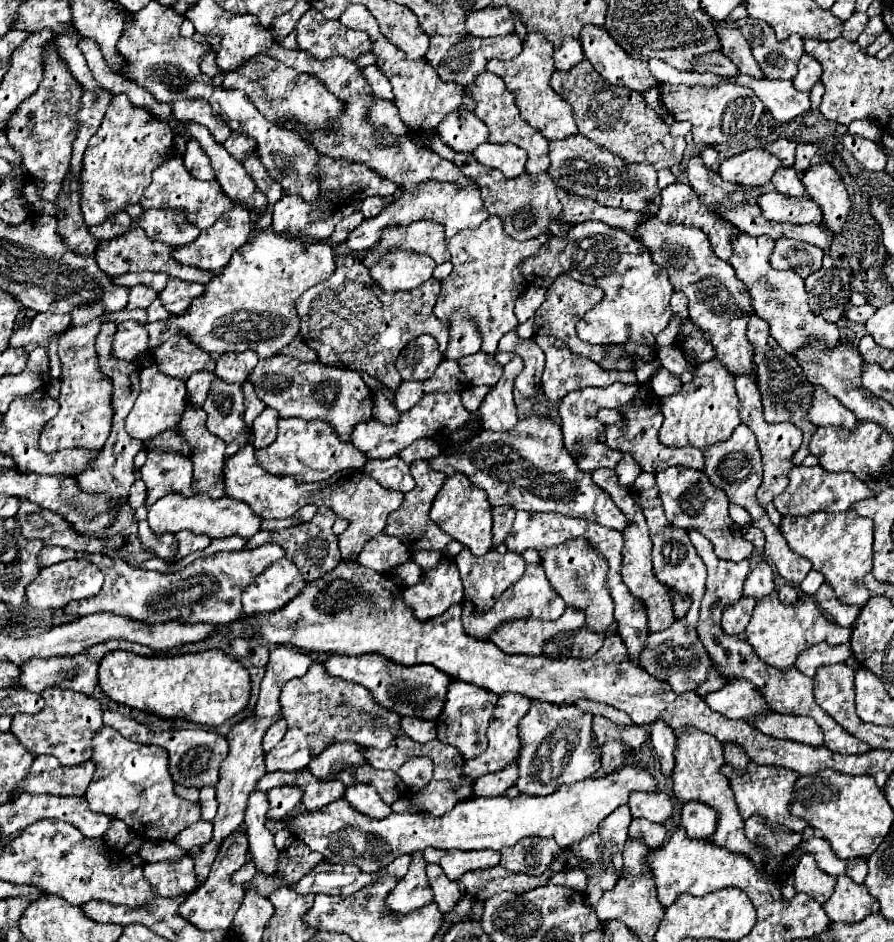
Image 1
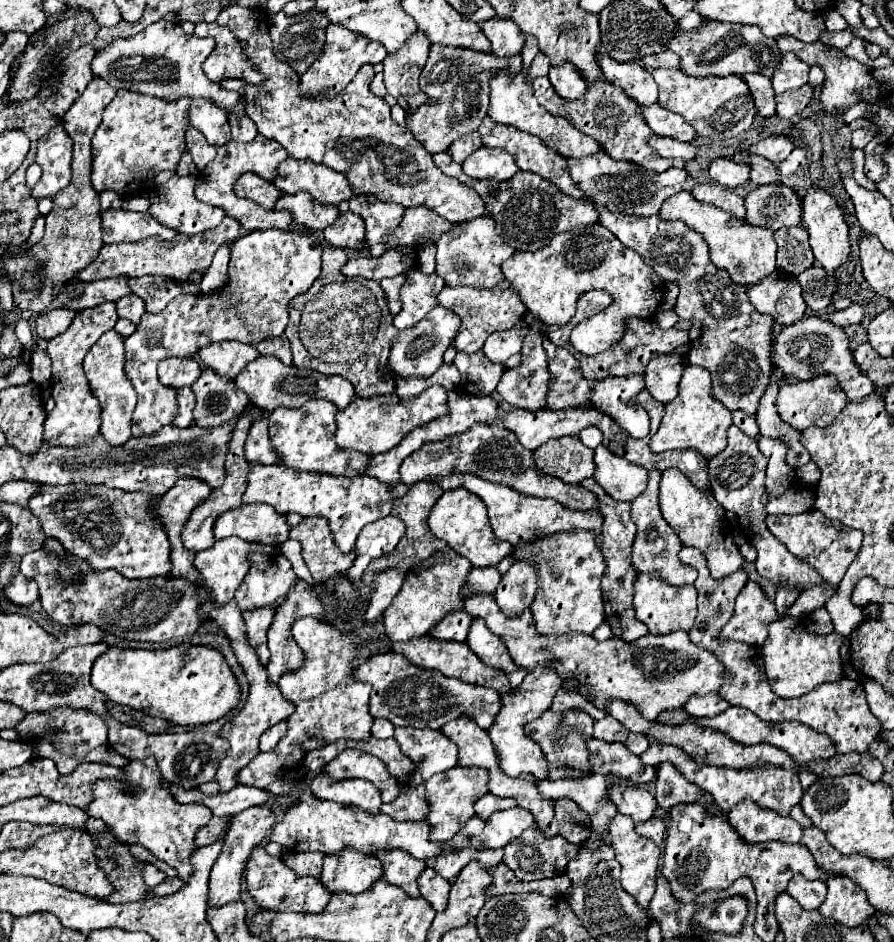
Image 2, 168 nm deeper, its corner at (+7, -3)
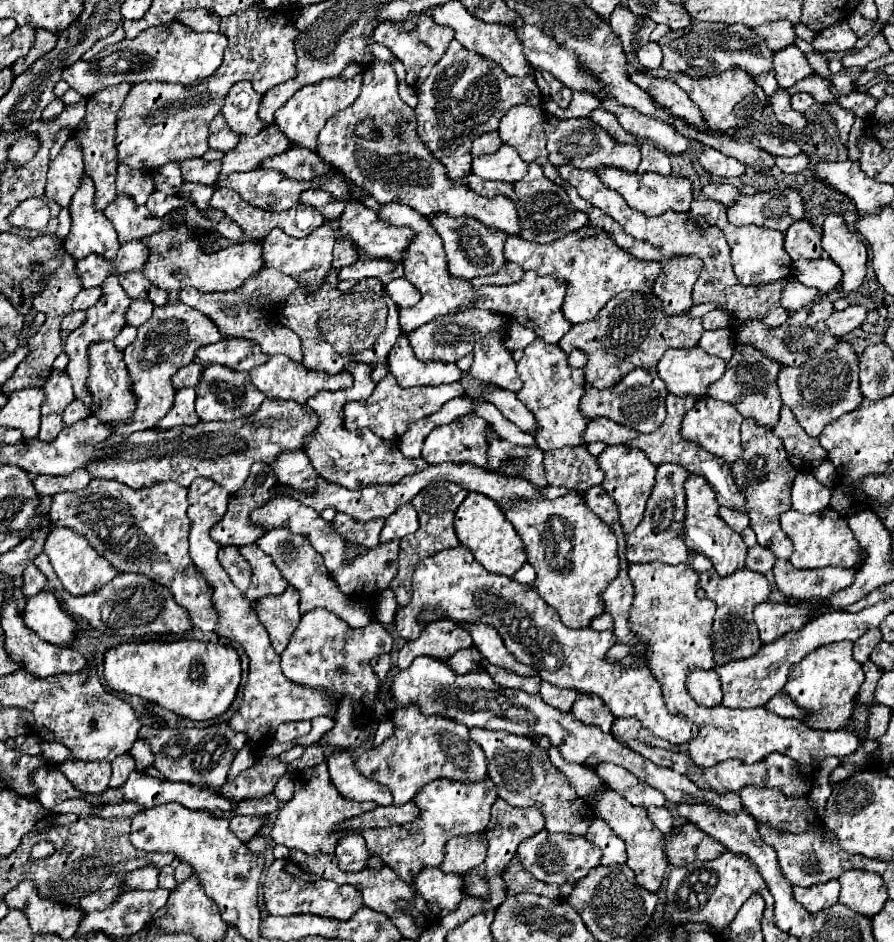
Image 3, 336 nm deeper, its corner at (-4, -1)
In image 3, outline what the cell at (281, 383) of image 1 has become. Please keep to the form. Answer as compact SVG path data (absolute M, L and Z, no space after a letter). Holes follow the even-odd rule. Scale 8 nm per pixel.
M272 355L268 359L268 363L252 369L250 377L252 377L252 385L256 389L260 389L266 397L270 397L270 399L292 399L296 403L304 403L308 397L316 395L322 389L338 391L338 389L352 385L352 375L348 371L342 371L336 375L328 375L324 371L310 371L300 363L292 363L292 359L288 359L286 355Z

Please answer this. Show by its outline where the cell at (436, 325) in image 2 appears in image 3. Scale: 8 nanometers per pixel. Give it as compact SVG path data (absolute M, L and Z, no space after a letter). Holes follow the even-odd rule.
M466 309L460 313L450 313L440 319L434 319L432 323L426 323L414 331L410 331L406 337L420 361L444 361L454 363L460 357L472 353L472 347L476 341L480 341L484 335L498 331L504 317L496 311L484 311L484 309Z

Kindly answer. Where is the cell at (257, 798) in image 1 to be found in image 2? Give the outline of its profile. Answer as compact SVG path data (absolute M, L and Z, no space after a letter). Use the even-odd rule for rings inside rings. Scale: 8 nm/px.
M255 847L251 859L247 861L245 881L251 897L257 901L259 909L269 911L297 911L297 913L321 913L329 903L329 889L321 885L315 877L299 877L295 875L281 859L265 853L263 847Z

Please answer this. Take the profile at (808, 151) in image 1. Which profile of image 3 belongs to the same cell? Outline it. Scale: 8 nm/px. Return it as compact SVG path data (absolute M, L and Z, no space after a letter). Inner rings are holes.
M800 153L800 155L796 155L796 157L776 157L776 167L778 167L782 173L794 173L794 175L796 175L796 173L806 171L808 161L810 161L810 157L804 155L804 153Z

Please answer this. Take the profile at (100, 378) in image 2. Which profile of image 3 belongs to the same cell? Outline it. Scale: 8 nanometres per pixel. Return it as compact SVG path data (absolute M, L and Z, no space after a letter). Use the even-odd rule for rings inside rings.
M104 341L100 345L92 345L88 351L90 359L90 377L88 377L88 389L92 393L92 415L104 423L104 425L114 425L114 423L128 423L136 411L136 395L134 395L134 385L128 375L126 363L124 363L124 353L114 347L112 341Z

